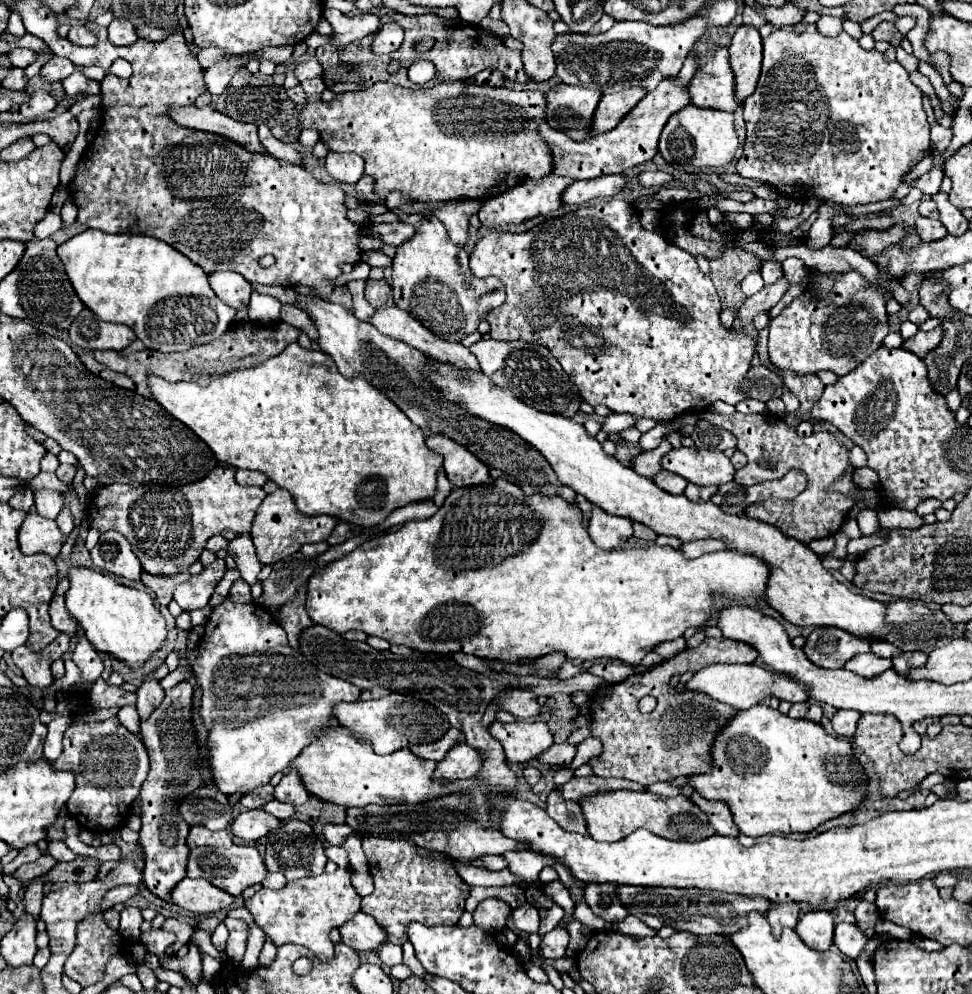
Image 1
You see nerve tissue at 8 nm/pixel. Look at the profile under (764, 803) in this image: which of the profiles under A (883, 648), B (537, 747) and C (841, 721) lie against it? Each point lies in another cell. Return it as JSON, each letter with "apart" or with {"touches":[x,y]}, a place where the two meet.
{"A":"apart","B":"apart","C":{"touches":[841,737]}}

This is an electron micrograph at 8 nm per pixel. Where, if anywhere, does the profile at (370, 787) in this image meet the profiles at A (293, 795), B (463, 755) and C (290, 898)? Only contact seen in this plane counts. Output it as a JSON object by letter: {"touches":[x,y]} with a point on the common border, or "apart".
{"A":{"touches":[301,779]},"B":{"touches":[441,778]},"C":"apart"}

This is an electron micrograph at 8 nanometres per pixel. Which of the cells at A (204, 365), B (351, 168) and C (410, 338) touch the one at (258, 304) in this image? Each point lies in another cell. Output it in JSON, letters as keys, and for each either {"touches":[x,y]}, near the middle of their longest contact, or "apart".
{"A":{"touches":[263,324]},"B":"apart","C":"apart"}

